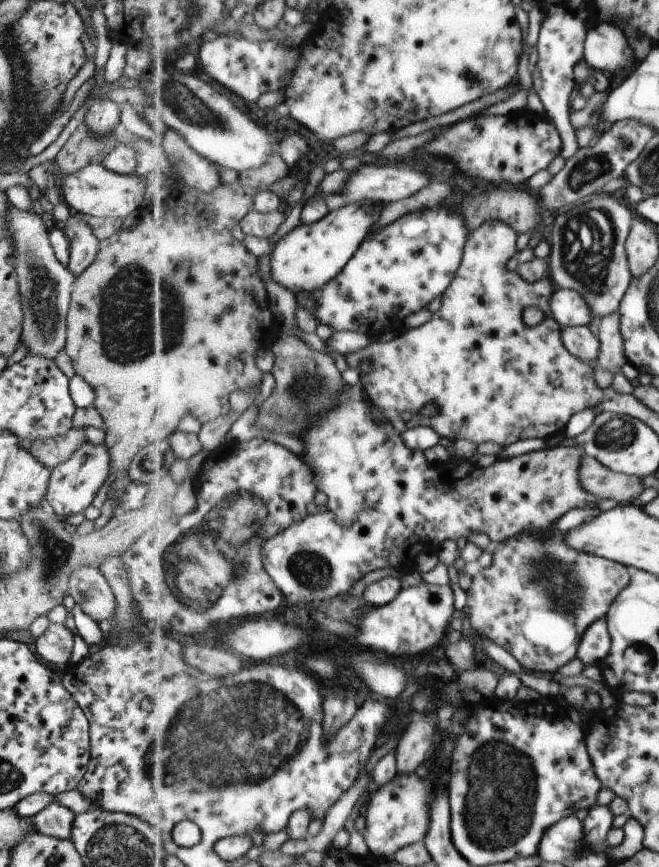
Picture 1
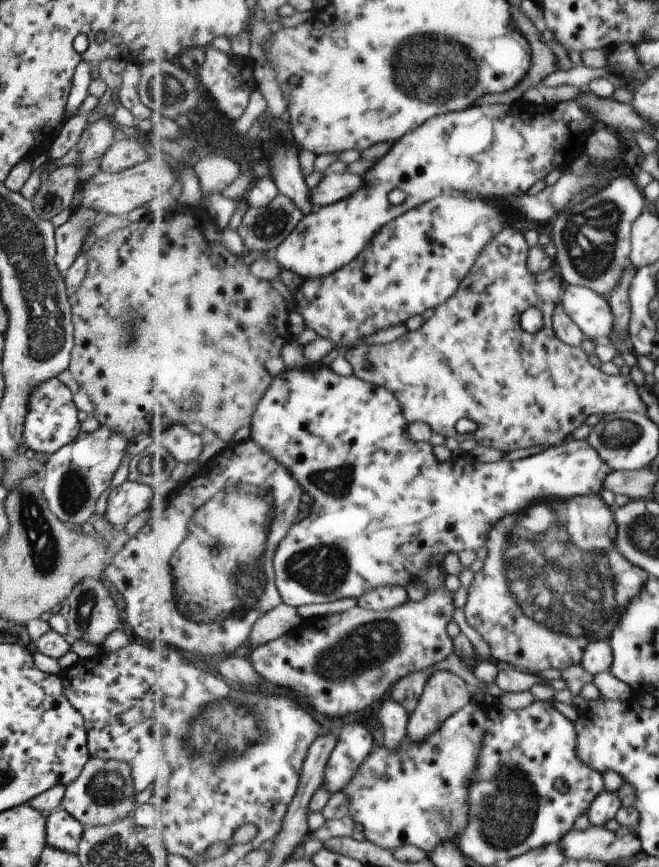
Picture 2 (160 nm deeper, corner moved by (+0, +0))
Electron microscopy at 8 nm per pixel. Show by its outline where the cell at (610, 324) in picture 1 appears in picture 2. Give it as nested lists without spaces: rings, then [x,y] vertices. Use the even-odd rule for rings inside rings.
[[[633,264],[626,268],[619,284],[613,288],[608,297],[613,314],[616,316],[616,327],[609,341],[615,343],[622,351],[633,350],[629,342],[628,332],[630,331],[630,318],[632,317],[630,288],[636,272],[637,268]]]

